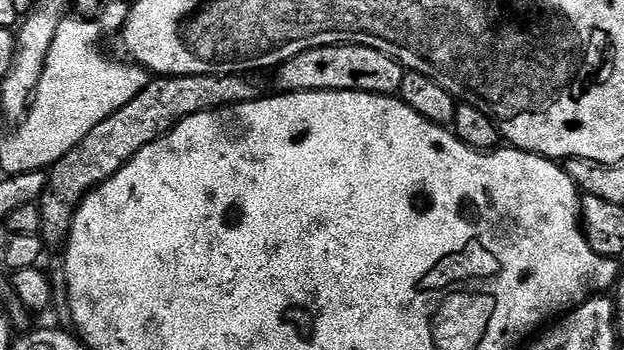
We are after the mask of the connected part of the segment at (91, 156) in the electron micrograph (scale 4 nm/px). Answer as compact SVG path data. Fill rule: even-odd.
M159 75L148 80L147 86L143 88L141 95L137 95L137 99L129 99L129 103L125 103L125 107L113 111L113 115L109 115L109 119L97 123L97 127L93 127L93 131L89 131L89 135L85 135L85 139L81 139L81 143L77 143L77 147L73 147L73 151L69 151L69 155L65 155L56 165L51 166L47 173L47 186L37 202L41 215L39 231L44 246L62 246L68 235L71 234L71 224L75 213L79 210L79 205L85 200L87 194L97 186L104 185L113 175L117 175L117 171L121 171L121 167L129 164L145 147L149 147L160 137L171 132L176 125L193 115L213 113L216 109L225 109L233 105L244 105L250 101L259 100L261 91L253 82L246 81L247 79L243 75L224 75L222 77L165 77Z

